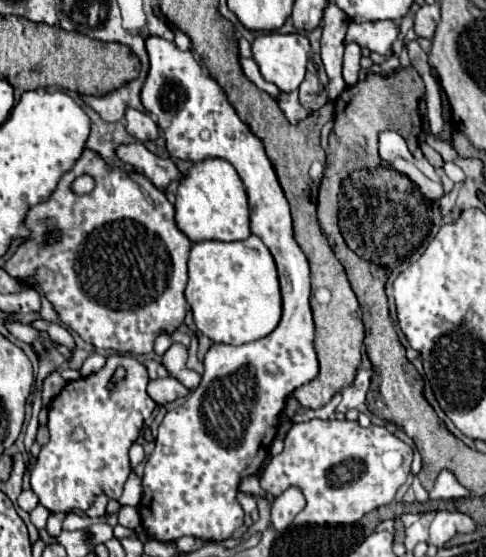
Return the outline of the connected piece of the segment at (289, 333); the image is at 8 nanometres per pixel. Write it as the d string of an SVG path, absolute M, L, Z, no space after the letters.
M148 35L146 37L146 51L150 57L150 71L142 87L142 105L146 111L154 117L156 125L162 129L166 139L166 149L174 159L190 159L192 163L204 161L204 159L226 159L234 165L240 179L246 185L248 201L250 201L250 229L256 237L262 239L262 243L270 249L280 277L280 289L282 289L282 305L284 313L278 323L278 327L252 343L244 345L224 345L214 343L206 357L204 357L204 375L198 389L192 391L192 395L184 401L184 405L168 411L158 427L156 447L146 463L144 469L144 495L140 507L150 507L152 519L142 519L142 527L146 529L146 535L158 541L176 541L182 535L194 535L206 541L220 541L232 537L232 533L244 523L244 511L236 503L238 483L258 473L260 465L266 459L268 447L276 435L278 415L284 407L286 397L300 385L308 383L318 375L318 359L314 353L314 321L310 311L310 269L308 259L298 247L294 233L292 233L292 217L290 217L290 205L288 199L278 183L276 171L266 157L262 141L250 131L250 127L238 117L236 109L226 99L226 93L218 85L216 79L210 77L208 69L202 65L202 61L196 57L192 49L182 51L176 47L176 43L166 41L164 37Z

